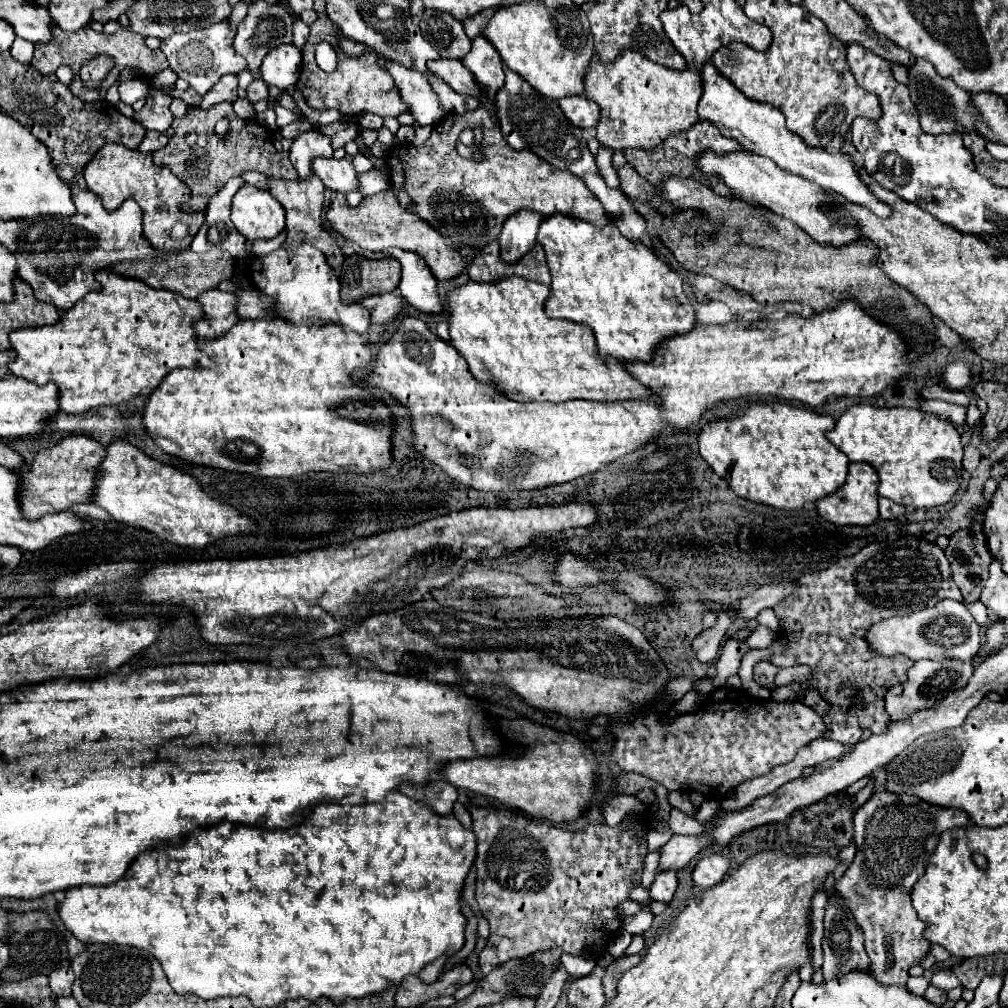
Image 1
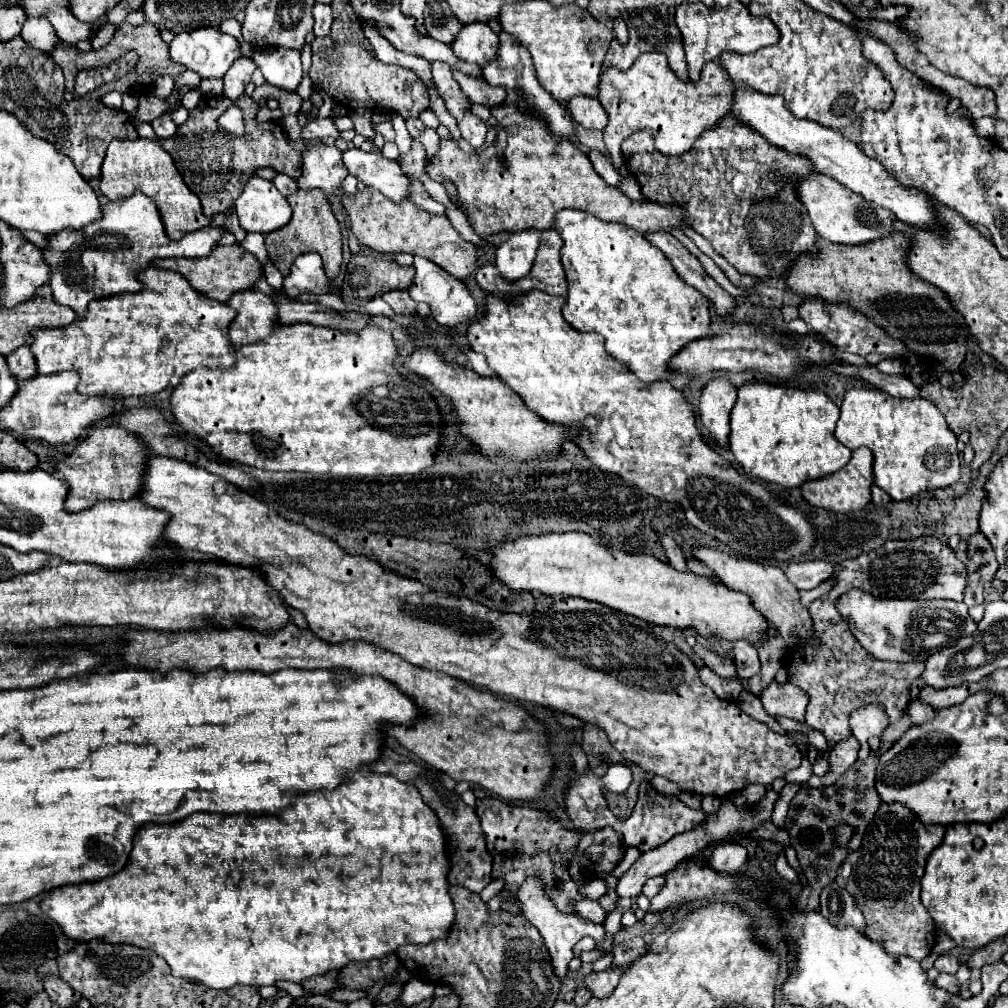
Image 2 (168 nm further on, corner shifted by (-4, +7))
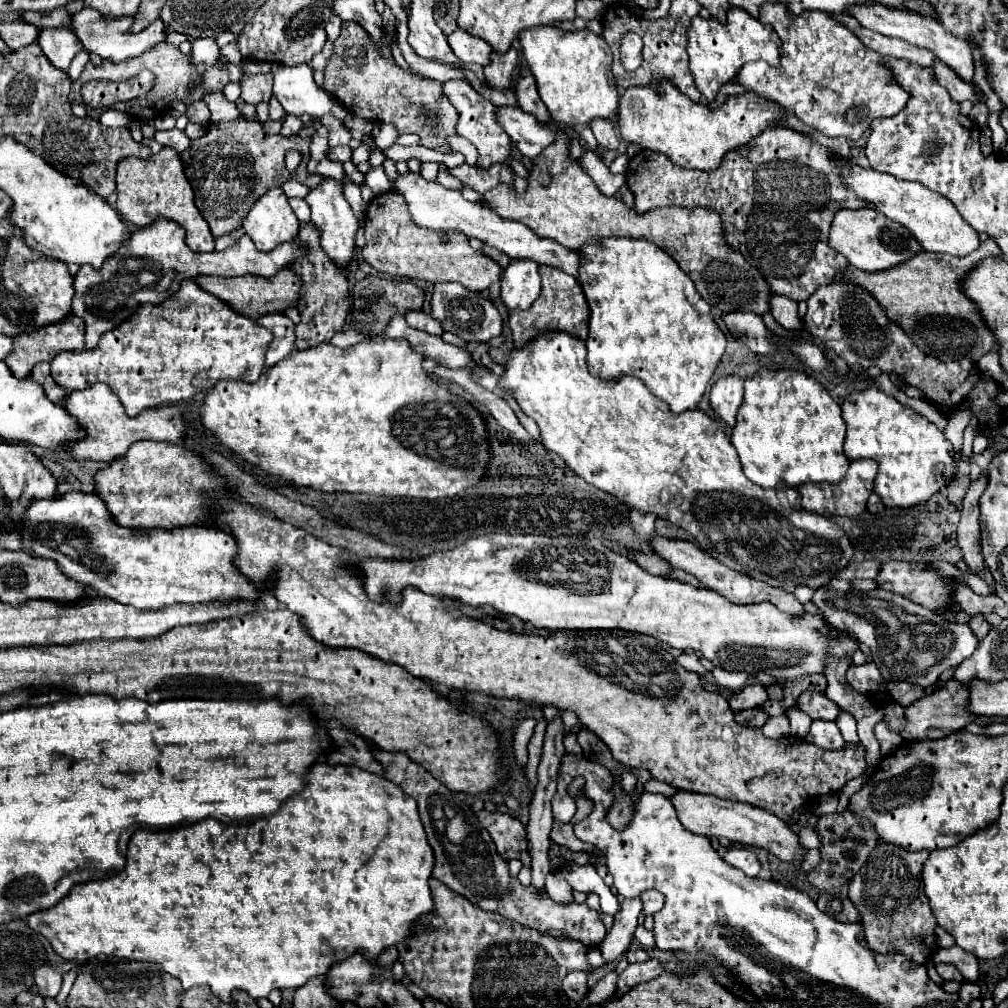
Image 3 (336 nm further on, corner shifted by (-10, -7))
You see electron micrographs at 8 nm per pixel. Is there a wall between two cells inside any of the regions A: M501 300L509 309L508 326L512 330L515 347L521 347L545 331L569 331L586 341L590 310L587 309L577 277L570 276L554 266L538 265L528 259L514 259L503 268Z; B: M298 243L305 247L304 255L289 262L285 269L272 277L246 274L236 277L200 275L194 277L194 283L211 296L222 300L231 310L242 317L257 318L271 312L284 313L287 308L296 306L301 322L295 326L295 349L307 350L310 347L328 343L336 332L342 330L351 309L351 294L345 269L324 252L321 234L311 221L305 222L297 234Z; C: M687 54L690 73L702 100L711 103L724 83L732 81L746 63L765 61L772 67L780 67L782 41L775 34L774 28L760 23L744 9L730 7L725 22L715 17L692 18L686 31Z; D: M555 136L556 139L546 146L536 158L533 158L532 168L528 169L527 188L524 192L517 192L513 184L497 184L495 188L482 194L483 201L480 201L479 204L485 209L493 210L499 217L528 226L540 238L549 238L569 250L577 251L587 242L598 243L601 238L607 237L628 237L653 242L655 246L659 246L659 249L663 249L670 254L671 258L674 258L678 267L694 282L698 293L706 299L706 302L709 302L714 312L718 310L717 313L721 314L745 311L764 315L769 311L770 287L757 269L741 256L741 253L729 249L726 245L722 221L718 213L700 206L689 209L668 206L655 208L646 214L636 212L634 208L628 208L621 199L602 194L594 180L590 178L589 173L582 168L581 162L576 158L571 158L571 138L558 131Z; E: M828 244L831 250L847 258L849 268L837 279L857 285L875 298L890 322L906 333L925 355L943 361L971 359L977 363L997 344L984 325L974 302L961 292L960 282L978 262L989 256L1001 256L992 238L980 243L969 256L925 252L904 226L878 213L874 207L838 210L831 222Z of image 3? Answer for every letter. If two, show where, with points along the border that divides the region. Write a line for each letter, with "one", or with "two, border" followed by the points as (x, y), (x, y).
A: two, border (540, 266), (540, 290), (537, 296), (526, 309), (513, 308), (509, 310)
B: two, border (285, 269), (289, 269), (298, 277), (299, 286), (297, 298), (294, 302), (295, 305)
C: one
D: one
E: two, border (923, 251), (898, 264), (876, 272), (867, 272), (850, 266)

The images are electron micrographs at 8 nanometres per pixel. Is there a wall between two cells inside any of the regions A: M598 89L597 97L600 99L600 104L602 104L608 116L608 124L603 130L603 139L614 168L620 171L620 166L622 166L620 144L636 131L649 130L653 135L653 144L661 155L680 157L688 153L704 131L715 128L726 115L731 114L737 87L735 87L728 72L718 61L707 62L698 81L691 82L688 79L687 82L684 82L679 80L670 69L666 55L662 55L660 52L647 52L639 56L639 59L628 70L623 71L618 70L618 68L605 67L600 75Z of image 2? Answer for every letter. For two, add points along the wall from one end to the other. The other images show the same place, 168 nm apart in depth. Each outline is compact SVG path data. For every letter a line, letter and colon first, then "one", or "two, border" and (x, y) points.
A: one

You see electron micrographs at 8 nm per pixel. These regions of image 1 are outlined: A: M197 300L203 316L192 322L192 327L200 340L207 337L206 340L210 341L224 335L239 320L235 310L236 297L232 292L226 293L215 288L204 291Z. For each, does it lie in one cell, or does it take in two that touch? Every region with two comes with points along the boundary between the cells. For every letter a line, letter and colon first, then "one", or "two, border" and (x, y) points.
A: one

